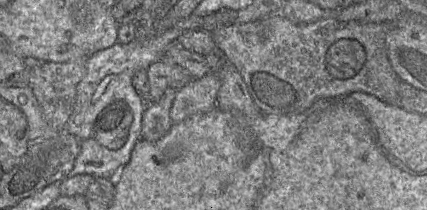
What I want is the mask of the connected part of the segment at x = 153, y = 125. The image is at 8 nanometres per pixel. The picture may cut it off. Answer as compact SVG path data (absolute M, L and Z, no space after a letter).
M167 88L156 103L145 107L140 139L154 142L168 133L173 125L170 109L176 92L173 88Z

